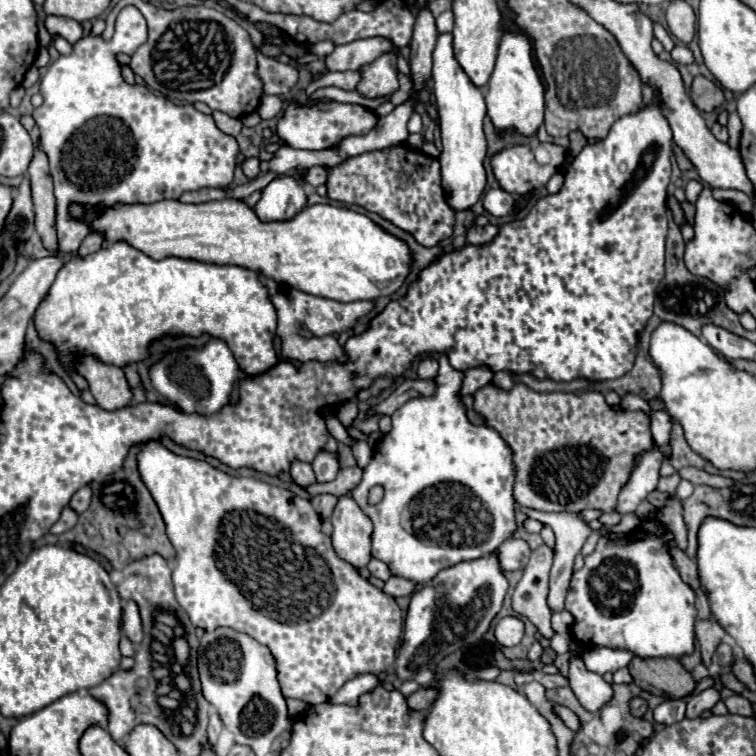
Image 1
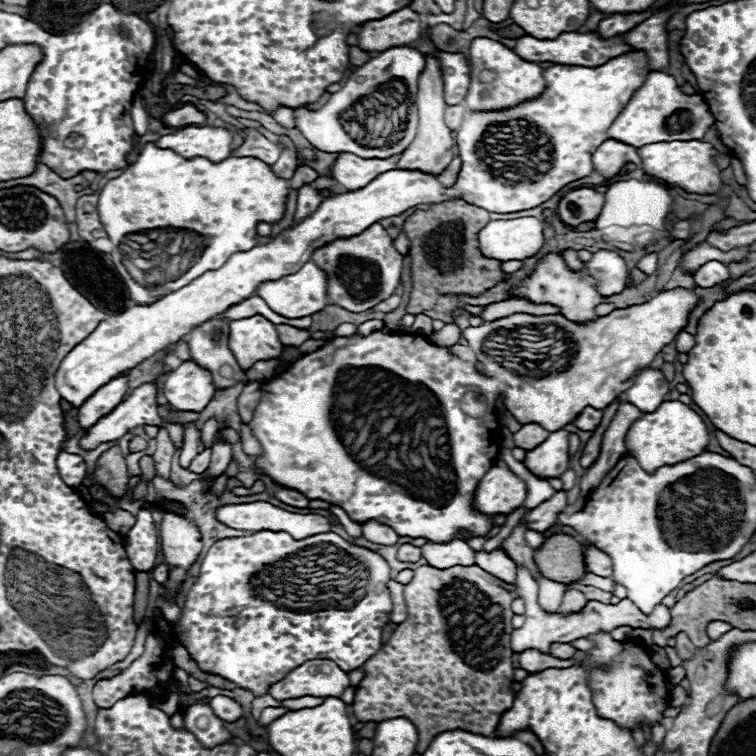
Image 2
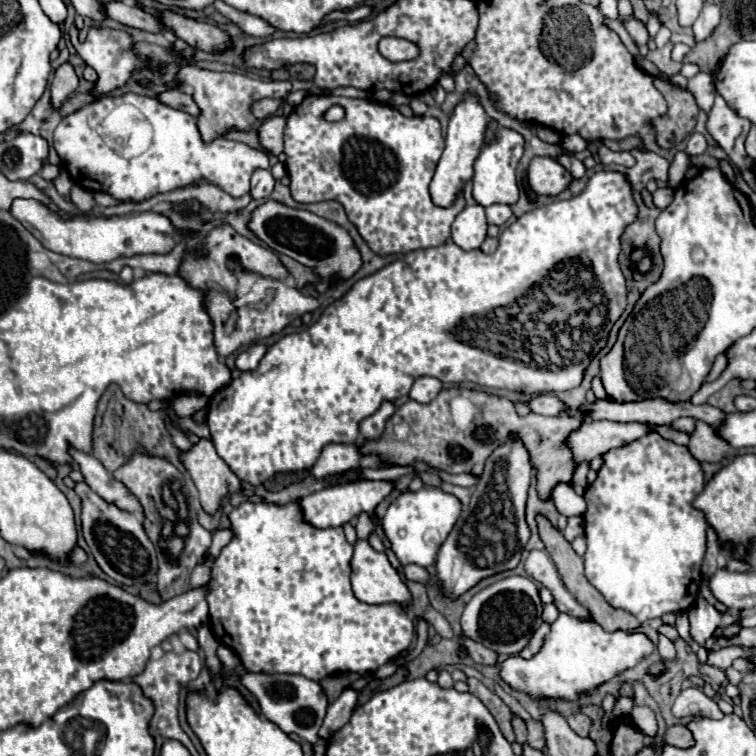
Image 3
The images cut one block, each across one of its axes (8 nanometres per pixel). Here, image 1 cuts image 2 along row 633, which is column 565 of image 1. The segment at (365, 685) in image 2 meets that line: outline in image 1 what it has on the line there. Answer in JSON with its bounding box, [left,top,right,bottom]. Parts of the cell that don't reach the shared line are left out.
[474,384,652,512]

